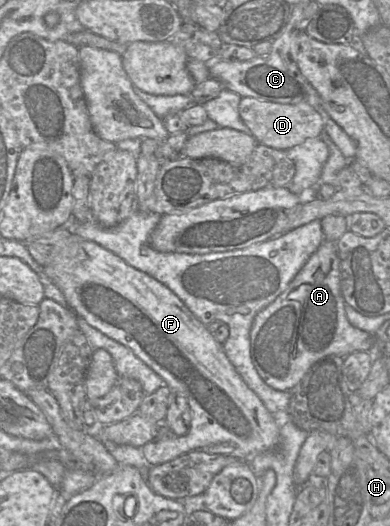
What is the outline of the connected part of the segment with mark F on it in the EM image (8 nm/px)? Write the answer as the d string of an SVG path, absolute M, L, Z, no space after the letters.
M71 234L64 241L59 241L56 246L58 247L58 254L47 266L43 267L44 276L47 280L52 281L62 291L64 297L66 298L67 306L78 316L78 318L83 318L90 326L130 348L138 358L140 358L160 377L162 377L172 391L182 394L188 401L191 409L191 425L187 434L182 436L156 438L155 440L140 447L141 452L149 465L153 466L161 464L173 460L185 453L194 450L201 450L215 444L232 444L242 453L242 455L257 455L258 453L268 451L277 445L279 440L280 420L282 420L281 416L277 417L265 408L259 397L251 389L249 389L238 372L235 370L234 366L227 358L222 344L214 338L213 333L207 329L207 326L187 308L187 306L173 291L145 272L132 267L122 258L104 248L100 244L84 239L78 235Z

